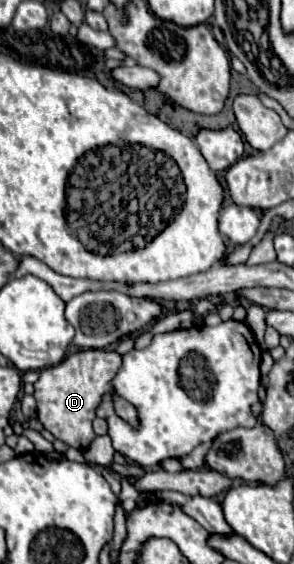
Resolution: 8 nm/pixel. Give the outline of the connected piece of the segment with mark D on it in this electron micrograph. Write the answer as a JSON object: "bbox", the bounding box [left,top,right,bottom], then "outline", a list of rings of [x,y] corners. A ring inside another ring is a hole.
{"bbox":[34,349,122,451],"outline":[[[86,349],[68,355],[54,367],[40,371],[40,379],[34,383],[34,397],[38,401],[38,419],[56,439],[70,447],[86,451],[96,437],[92,421],[96,409],[102,403],[104,393],[110,393],[112,379],[122,365],[122,355],[114,349]]]}

